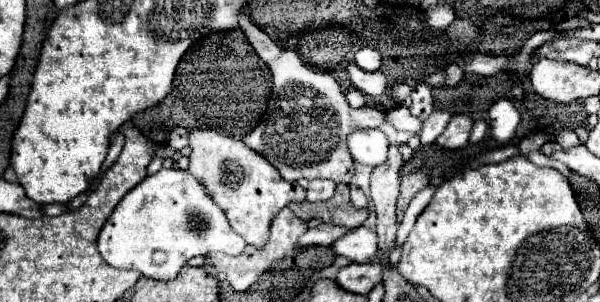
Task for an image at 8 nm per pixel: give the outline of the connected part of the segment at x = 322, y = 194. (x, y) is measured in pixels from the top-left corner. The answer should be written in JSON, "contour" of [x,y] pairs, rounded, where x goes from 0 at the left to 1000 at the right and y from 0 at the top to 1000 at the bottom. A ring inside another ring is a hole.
{"contour":[[[517,599],[510,626],[510,666],[527,672],[527,666],[543,666],[557,646],[557,599]]]}

